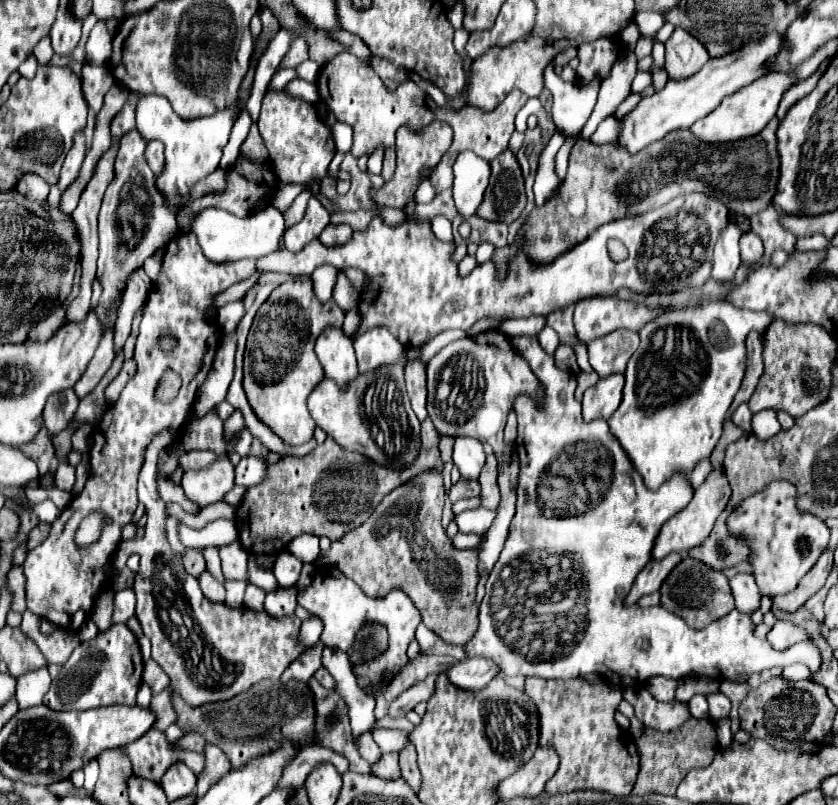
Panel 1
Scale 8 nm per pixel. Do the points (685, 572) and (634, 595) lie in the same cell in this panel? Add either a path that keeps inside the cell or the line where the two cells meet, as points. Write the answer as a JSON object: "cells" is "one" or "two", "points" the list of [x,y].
{"cells":"two","points":[[659,592],[668,575],[678,566],[678,563],[683,561],[684,557]]}

